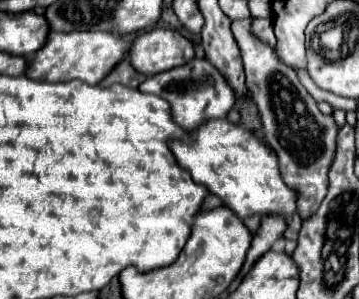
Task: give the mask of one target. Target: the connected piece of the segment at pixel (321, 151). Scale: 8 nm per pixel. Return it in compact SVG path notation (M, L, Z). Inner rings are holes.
M251 19L231 23L231 31L237 39L245 65L247 89L261 115L263 139L271 149L275 149L283 179L299 189L299 215L301 221L307 221L319 209L323 197L327 195L329 169L337 151L339 127L333 115L323 115L319 111L315 99L303 87L297 73L291 67L279 63L277 57L273 59L275 51L269 45L263 45L259 39L251 37L247 29L249 23Z

